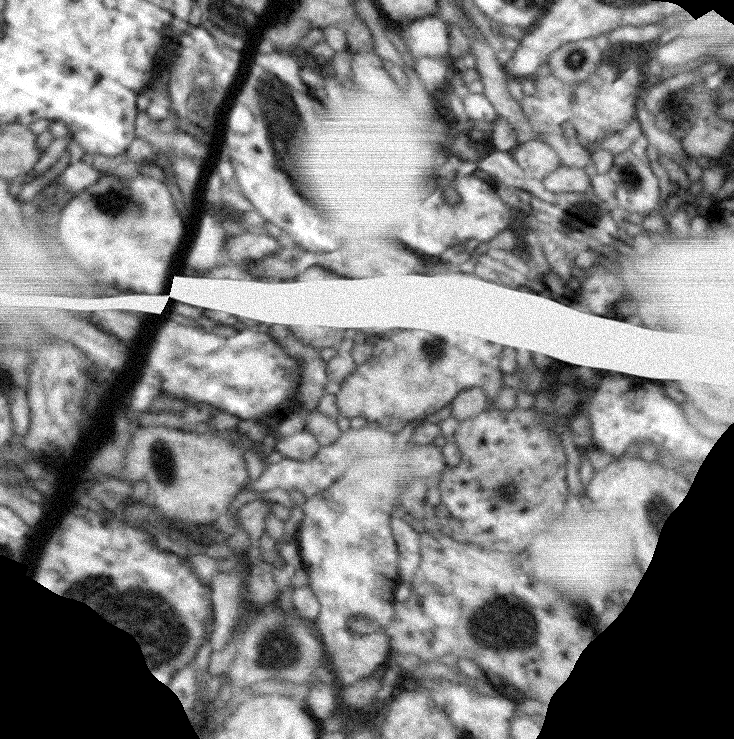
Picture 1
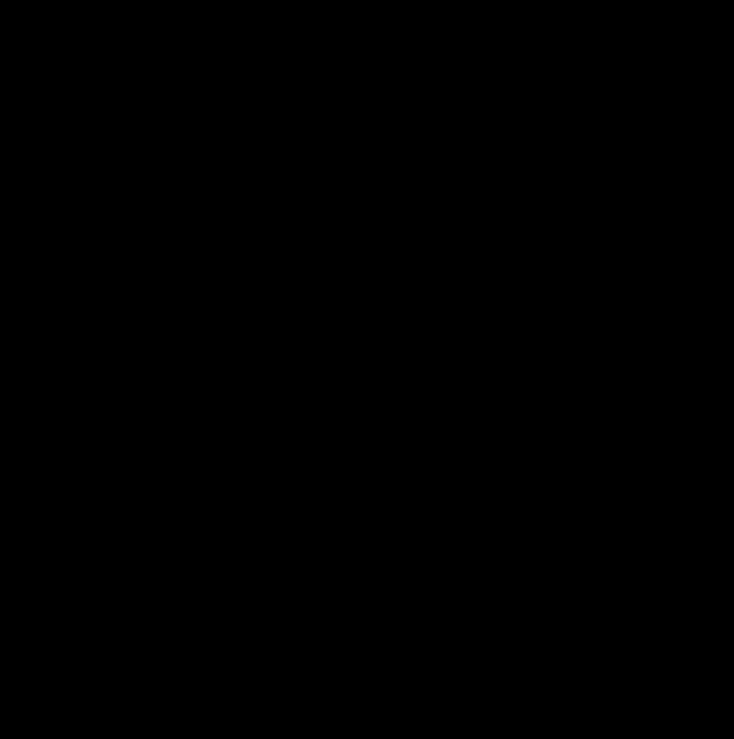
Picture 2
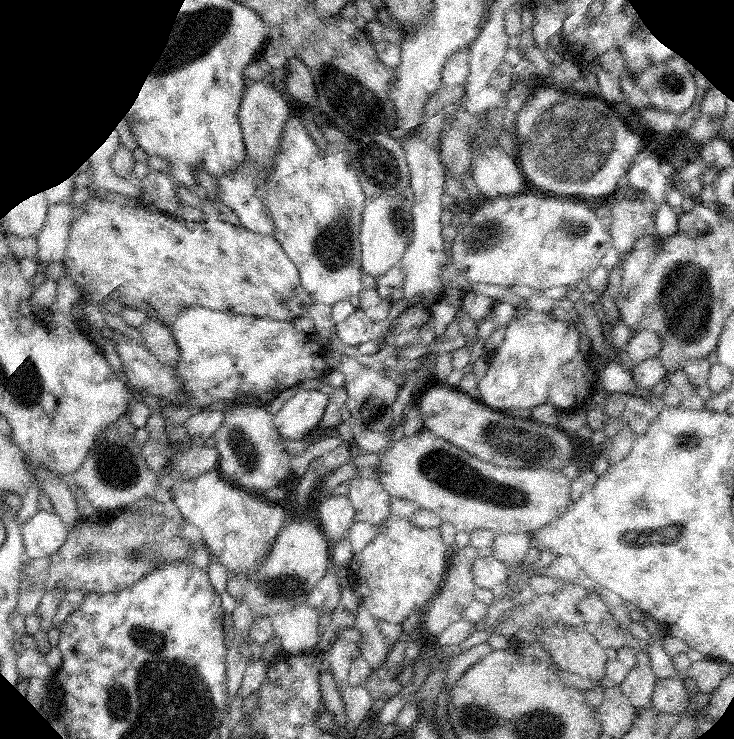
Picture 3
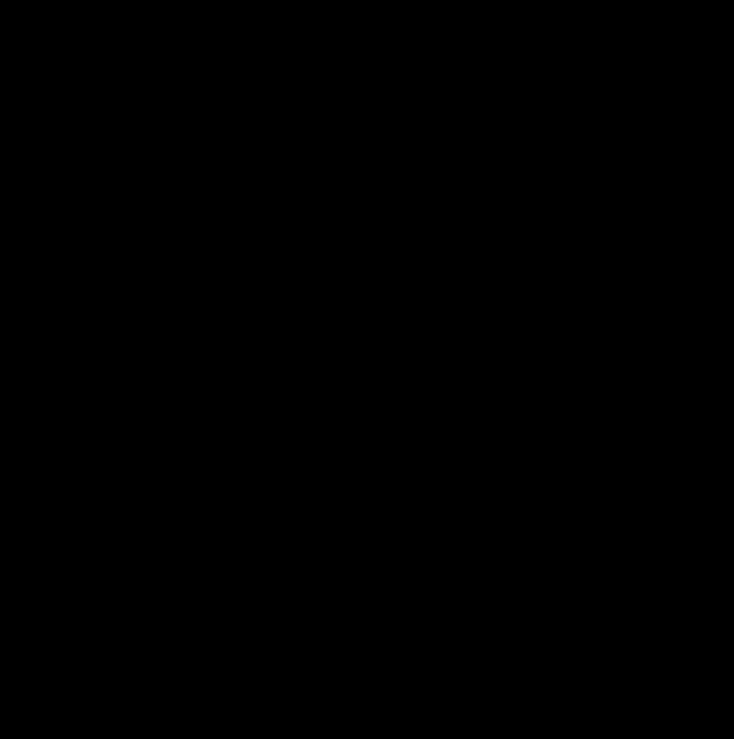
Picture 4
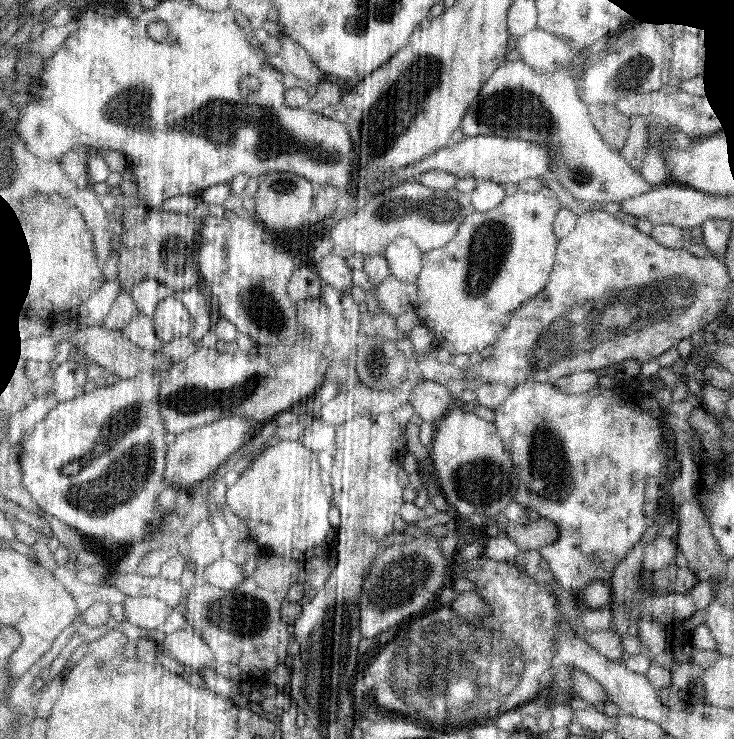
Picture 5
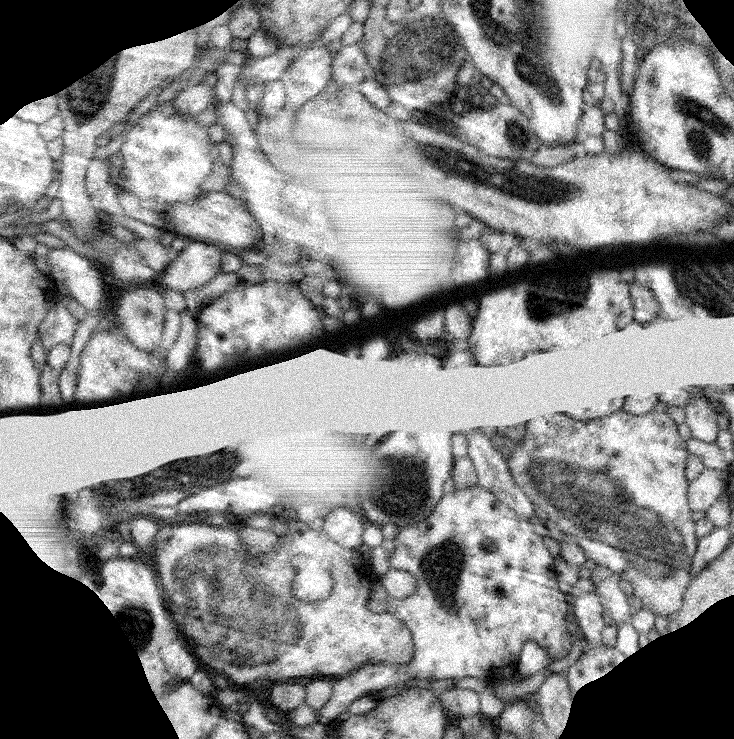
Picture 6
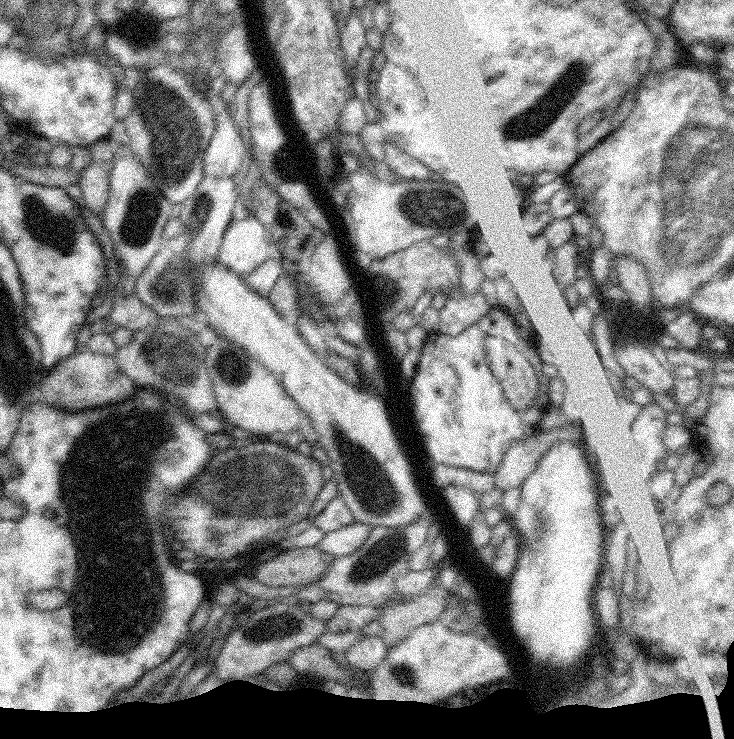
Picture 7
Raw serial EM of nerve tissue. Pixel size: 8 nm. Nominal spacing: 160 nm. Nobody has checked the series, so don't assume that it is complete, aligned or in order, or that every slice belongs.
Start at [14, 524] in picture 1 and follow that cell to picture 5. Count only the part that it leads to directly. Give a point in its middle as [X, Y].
[523, 16]

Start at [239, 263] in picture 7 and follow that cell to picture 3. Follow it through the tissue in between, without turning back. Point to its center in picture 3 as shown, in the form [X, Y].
[298, 417]

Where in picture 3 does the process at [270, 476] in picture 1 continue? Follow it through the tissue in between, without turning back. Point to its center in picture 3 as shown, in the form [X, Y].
[398, 572]

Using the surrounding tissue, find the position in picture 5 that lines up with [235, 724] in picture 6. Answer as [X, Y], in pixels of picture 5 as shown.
[563, 727]

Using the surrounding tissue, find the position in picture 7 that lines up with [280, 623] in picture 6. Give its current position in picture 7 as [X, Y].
[690, 163]

